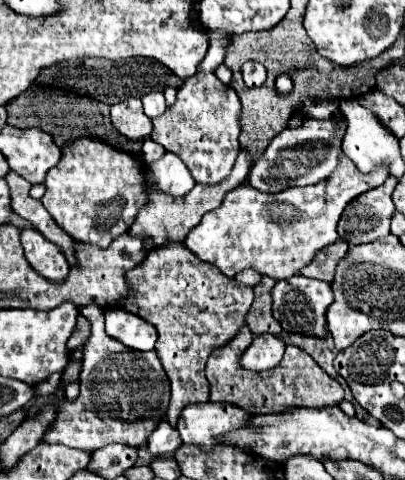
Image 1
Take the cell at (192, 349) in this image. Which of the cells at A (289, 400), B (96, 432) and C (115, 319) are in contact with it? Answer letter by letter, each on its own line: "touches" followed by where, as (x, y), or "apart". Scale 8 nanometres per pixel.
A: touches (211, 353)
B: touches (167, 378)
C: touches (146, 321)

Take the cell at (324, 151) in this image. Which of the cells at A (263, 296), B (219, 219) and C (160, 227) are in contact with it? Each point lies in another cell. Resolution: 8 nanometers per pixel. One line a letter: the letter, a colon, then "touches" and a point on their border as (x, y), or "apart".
A: apart
B: touches (294, 186)
C: touches (248, 172)

